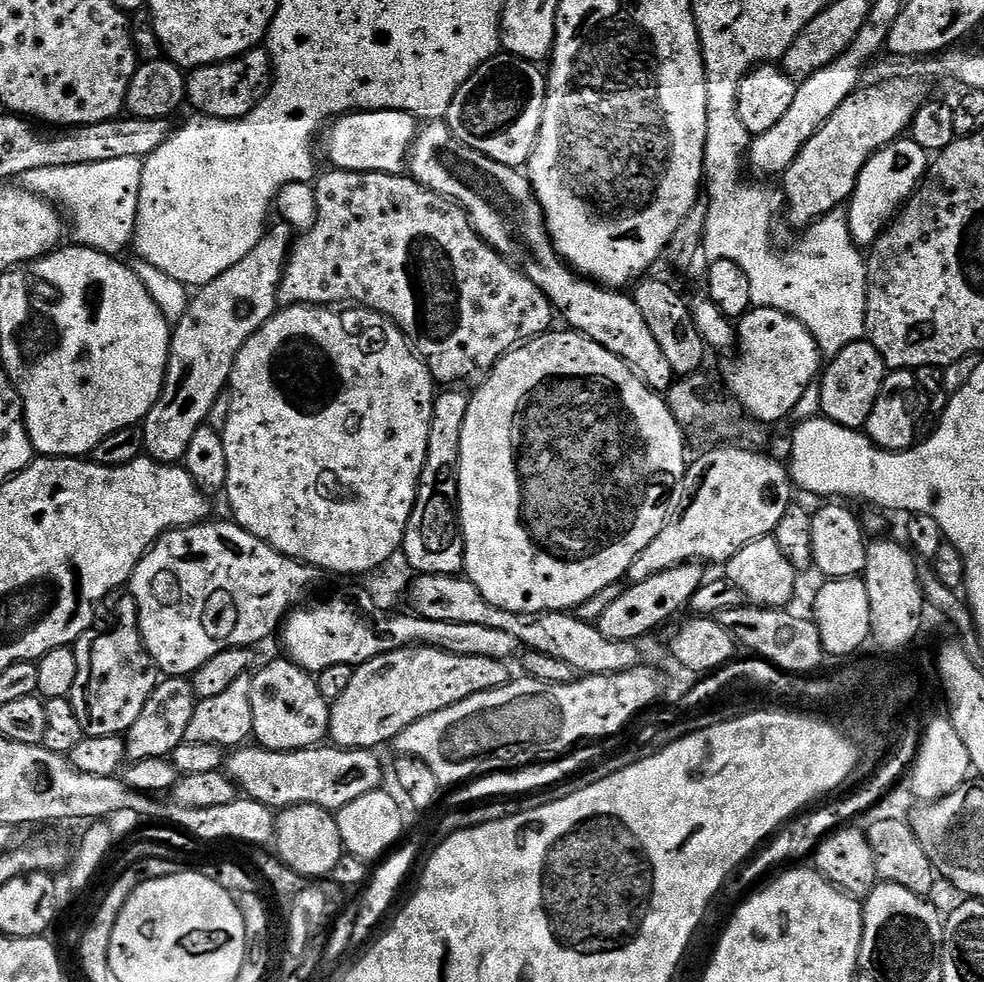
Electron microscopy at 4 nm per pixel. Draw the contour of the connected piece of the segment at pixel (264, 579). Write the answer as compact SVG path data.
M212 523L165 532L132 572L130 589L140 618L140 633L157 669L165 677L191 677L193 672L210 662L214 654L222 654L222 650L251 649L252 644L262 643L275 632L277 635L296 606L292 604L303 598L308 583L318 576L317 569L282 555L239 524Z

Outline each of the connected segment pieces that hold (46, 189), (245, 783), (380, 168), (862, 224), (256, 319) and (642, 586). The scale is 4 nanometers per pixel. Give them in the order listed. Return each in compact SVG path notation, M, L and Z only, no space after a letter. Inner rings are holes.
M113 158L111 162L90 162L89 164L71 164L70 166L54 166L53 168L43 168L42 170L30 170L24 177L22 178L22 187L24 191L26 192L34 192L38 196L43 196L47 198L49 201L55 202L63 211L66 213L68 211L67 219L70 221L72 219L72 224L74 227L76 227L76 240L75 243L79 245L81 248L93 248L94 250L98 250L99 252L105 252L107 256L116 256L117 254L120 254L120 251L123 250L124 247L131 245L133 243L135 234L136 234L136 219L138 218L138 202L140 201L140 191L142 190L142 170L144 169L144 160L139 160L138 158Z
M241 746L226 760L226 771L247 799L262 802L267 808L283 810L295 804L317 804L339 810L381 787L384 768L375 751L367 748L335 746L299 748L293 752L275 752L259 746Z
M398 110L350 112L339 117L331 128L332 133L328 136L328 160L332 164L329 165L341 172L401 175L409 167L410 153L418 137L417 117Z
M905 139L896 150L897 152L885 164L883 155L873 156L868 162L868 167L860 175L860 180L856 183L854 199L846 208L846 219L848 229L852 232L852 239L857 245L875 245L889 225L897 219L901 209L908 204L913 196L917 195L919 188L916 187L923 182L928 168L930 172L929 152L922 146L915 144L912 139Z
M284 222L277 228L269 227L238 266L226 270L191 297L184 317L174 324L164 393L142 421L144 451L151 459L160 464L183 461L194 434L207 425L214 402L229 387L238 354L250 337L276 315L284 269L294 248L294 235L287 227L291 228Z
M689 562L675 568L661 571L661 576L652 576L649 580L640 580L637 584L628 584L622 598L608 600L608 609L598 619L598 627L606 638L615 640L643 641L647 632L660 628L671 616L679 614L692 603L694 594L706 583L705 569L699 563Z

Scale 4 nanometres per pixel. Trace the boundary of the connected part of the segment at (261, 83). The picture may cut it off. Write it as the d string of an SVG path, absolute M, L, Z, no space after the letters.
M263 47L243 52L233 60L223 60L217 64L207 64L201 68L191 69L188 76L187 103L197 108L197 113L217 122L221 120L241 120L250 115L258 104L268 95L272 87L274 69L272 60Z

